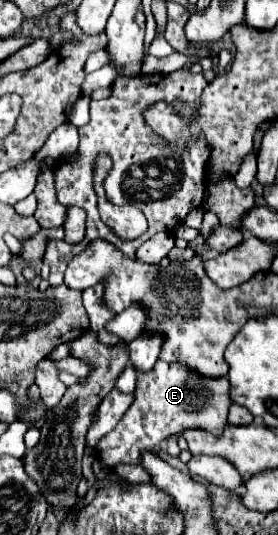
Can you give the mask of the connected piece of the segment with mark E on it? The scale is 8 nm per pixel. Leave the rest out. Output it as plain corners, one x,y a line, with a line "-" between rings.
156,361
152,371
138,375
134,403
120,423
98,441
96,455
108,467
114,467
116,463
140,463
140,455
144,451
154,451
162,439
184,433
190,427
220,435
226,425
228,407
230,399
226,377
206,379
178,363

